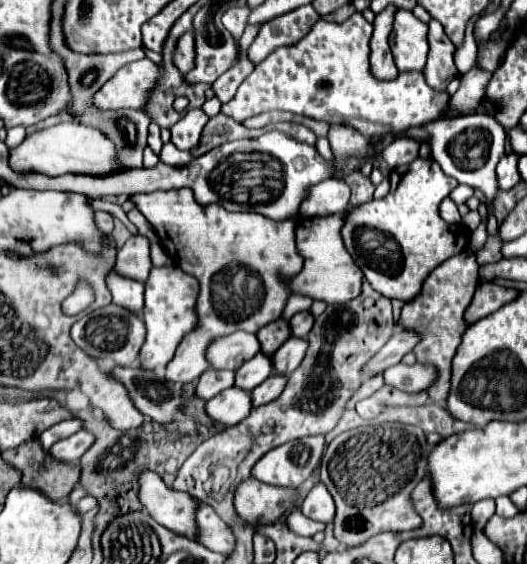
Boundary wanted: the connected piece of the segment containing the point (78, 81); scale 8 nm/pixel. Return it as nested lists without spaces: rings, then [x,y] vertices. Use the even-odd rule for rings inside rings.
[[[57,39],[55,47],[57,49],[53,49],[53,51],[59,57],[69,57],[69,61],[63,61],[67,77],[69,77],[69,93],[71,93],[71,105],[69,105],[69,109],[73,111],[73,119],[81,121],[83,125],[97,125],[97,121],[99,121],[99,109],[93,109],[93,101],[89,101],[89,93],[93,93],[93,89],[99,89],[107,79],[111,79],[117,73],[119,67],[145,57],[143,49],[123,51],[123,53],[111,53],[111,55],[101,55],[101,57],[97,57],[97,55],[77,55],[77,53],[73,53],[73,51],[67,49],[67,45],[65,45],[63,39]],[[89,85],[93,85],[93,89],[89,89]]]

